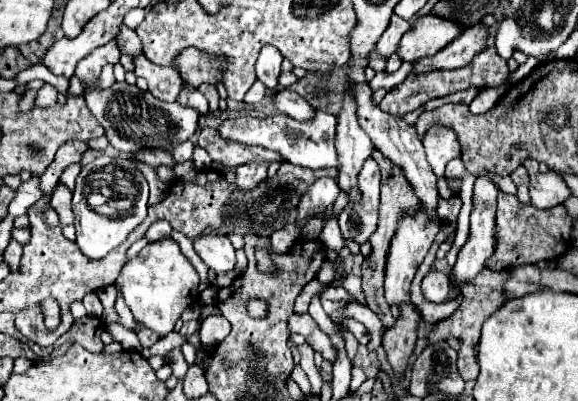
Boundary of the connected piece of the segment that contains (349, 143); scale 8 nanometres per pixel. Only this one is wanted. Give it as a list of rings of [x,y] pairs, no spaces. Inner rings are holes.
[[[344,98],[342,112],[338,116],[338,128],[336,128],[336,150],[340,162],[338,186],[348,196],[350,204],[362,200],[362,192],[358,190],[358,170],[362,168],[362,162],[370,156],[372,148],[374,146],[370,138],[358,126],[354,100]]]

